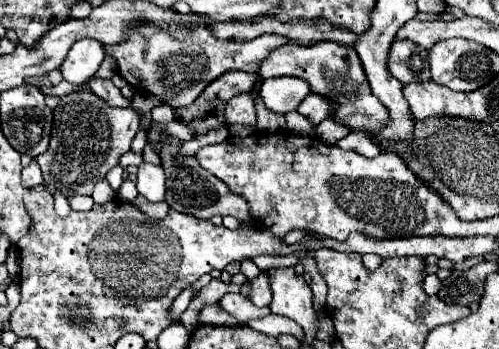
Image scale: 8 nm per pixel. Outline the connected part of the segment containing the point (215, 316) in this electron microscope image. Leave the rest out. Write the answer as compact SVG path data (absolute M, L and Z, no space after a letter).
M206 305L200 311L200 323L202 325L238 325L238 321L226 313L220 305Z

